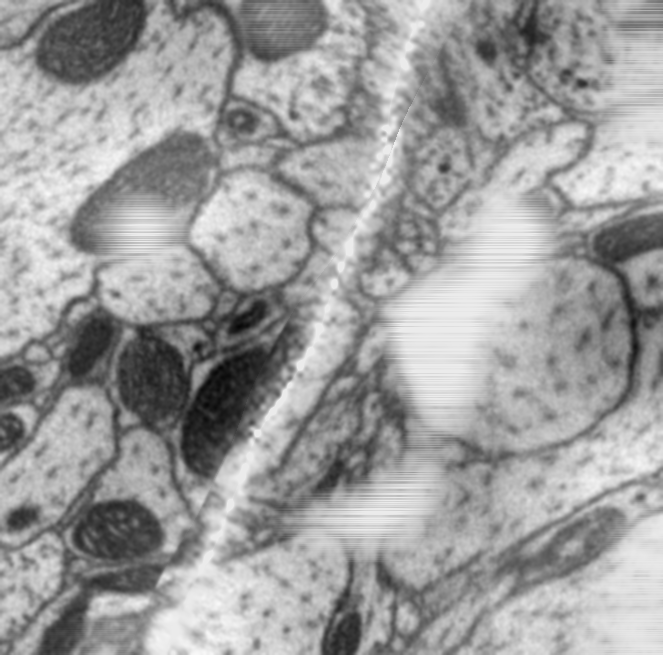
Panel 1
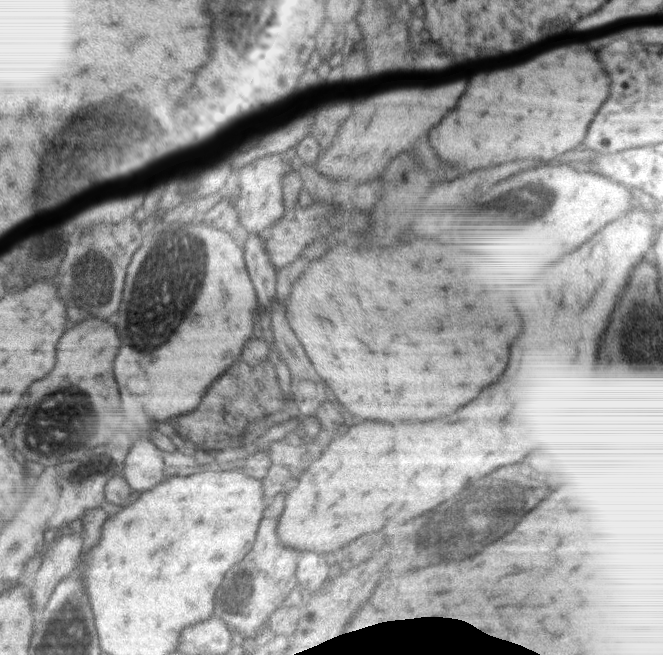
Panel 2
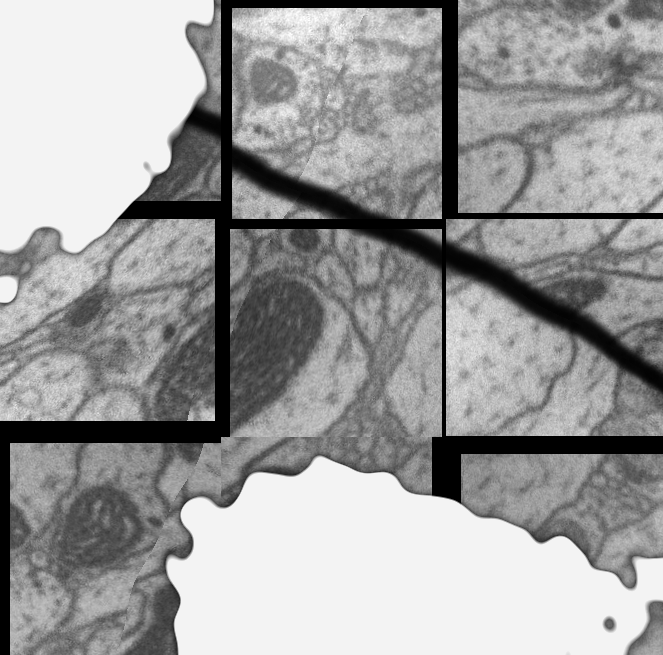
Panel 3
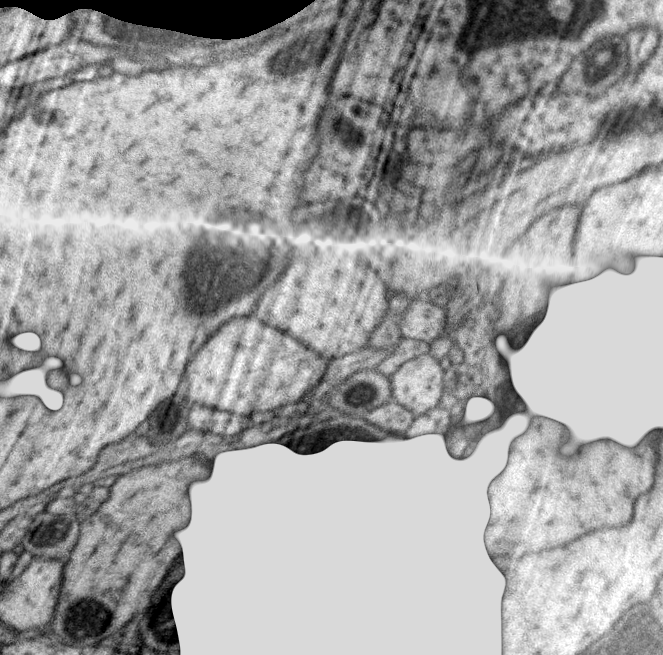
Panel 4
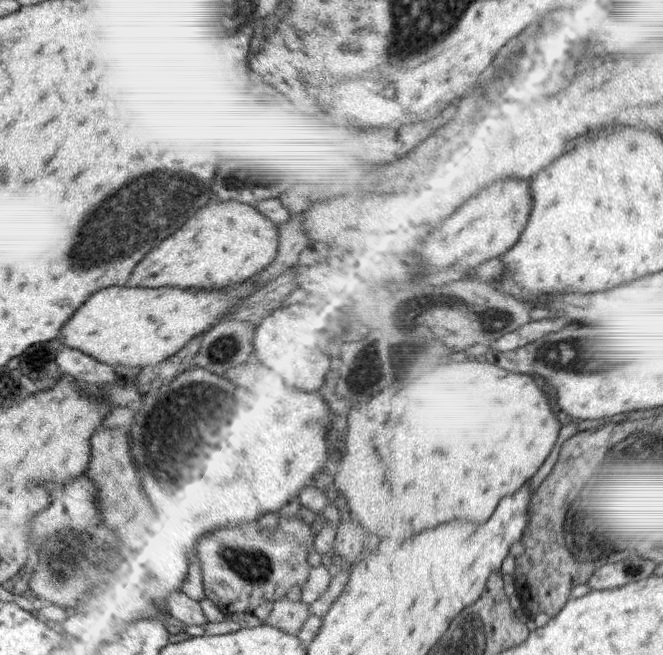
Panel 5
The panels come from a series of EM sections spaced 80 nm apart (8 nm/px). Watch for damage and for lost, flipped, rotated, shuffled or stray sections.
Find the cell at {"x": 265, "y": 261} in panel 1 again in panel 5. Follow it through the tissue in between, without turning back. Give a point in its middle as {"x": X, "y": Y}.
{"x": 228, "y": 241}

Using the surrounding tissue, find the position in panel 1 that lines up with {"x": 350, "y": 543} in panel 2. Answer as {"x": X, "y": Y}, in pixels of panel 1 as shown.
{"x": 442, "y": 592}

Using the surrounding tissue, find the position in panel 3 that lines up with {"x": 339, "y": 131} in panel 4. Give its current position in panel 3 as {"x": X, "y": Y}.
{"x": 277, "y": 79}

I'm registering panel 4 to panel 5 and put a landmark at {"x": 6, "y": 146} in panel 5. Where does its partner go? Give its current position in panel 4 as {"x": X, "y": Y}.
{"x": 93, "y": 190}

